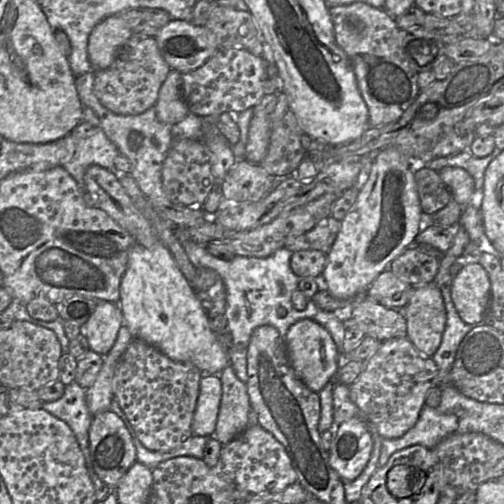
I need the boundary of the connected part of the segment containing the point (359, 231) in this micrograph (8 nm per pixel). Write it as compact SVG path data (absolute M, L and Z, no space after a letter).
M395 148L380 150L373 158L367 178L326 254L322 277L332 296L349 299L362 295L391 262L412 246L420 231L422 209L412 163Z

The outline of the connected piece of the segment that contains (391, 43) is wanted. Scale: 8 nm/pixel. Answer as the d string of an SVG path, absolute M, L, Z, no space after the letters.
M364 1L331 6L329 12L334 25L336 43L347 54L355 72L358 88L367 105L369 127L379 127L398 121L414 103L420 89L417 84L417 72L411 67L402 52L399 27L394 18L384 9L372 7Z

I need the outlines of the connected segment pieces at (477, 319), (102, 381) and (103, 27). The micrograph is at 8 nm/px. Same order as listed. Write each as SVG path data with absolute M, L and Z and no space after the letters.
M478 262L465 263L453 277L451 298L465 323L475 326L483 322L490 298L490 280Z
M126 325L119 329L116 341L111 350L103 357L102 368L92 386L86 389L86 403L89 412L95 416L109 411L114 398L114 375L118 361L133 339Z
M119 15L109 16L98 23L88 39L88 55L93 71L108 68L133 34L134 30Z

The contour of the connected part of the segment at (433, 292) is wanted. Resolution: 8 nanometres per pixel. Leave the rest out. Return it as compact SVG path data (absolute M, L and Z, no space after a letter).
M433 283L416 285L404 307L407 338L423 356L431 357L439 348L446 326L446 310L440 289Z

